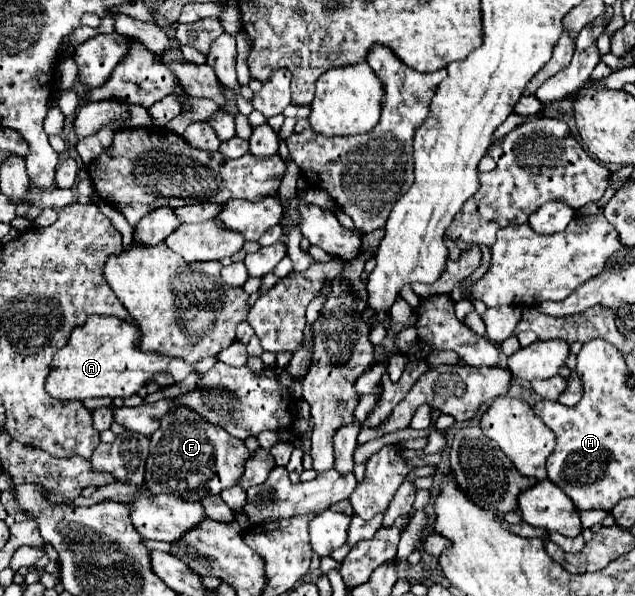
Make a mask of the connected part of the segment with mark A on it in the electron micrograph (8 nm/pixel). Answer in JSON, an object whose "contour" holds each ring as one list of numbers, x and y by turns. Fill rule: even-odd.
{"contour":[[94,315,88,317,88,321,74,329,66,347,54,355,52,361,52,371,46,381,46,391,56,397,56,399,80,399,84,401,86,397,110,397,110,399,124,399,130,395,140,393,140,347,136,345,140,337,140,330,134,323,128,323,118,317,104,317,104,315]]}

